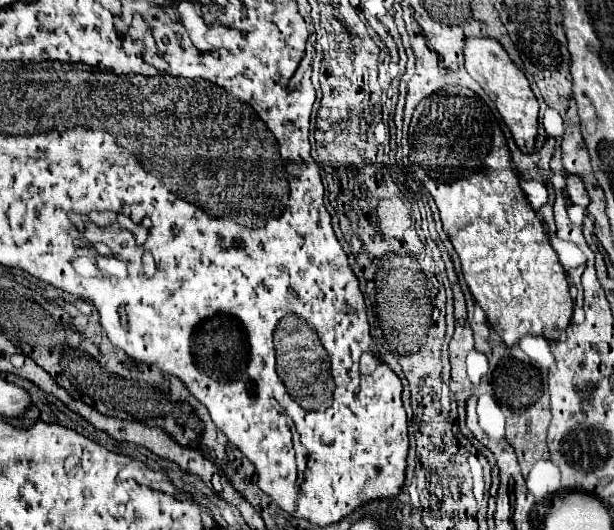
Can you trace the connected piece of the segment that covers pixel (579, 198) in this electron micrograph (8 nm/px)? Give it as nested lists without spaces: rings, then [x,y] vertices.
[[[568,175],[568,177],[566,177],[566,183],[568,183],[566,193],[570,195],[570,201],[572,201],[574,205],[580,205],[580,207],[586,209],[588,203],[590,203],[590,197],[588,197],[588,193],[586,193],[586,189],[584,189],[582,179],[576,177],[576,175]]]

